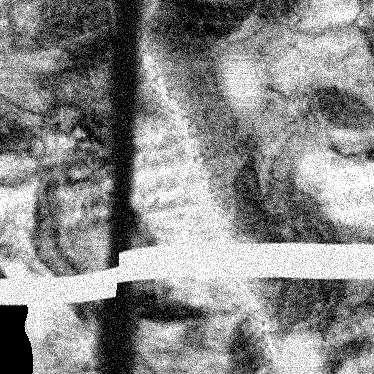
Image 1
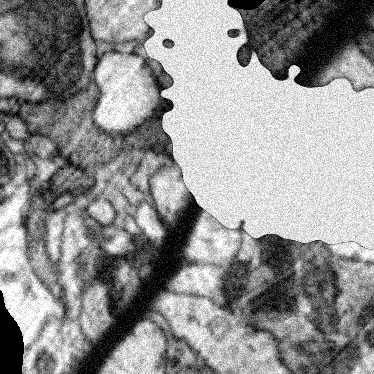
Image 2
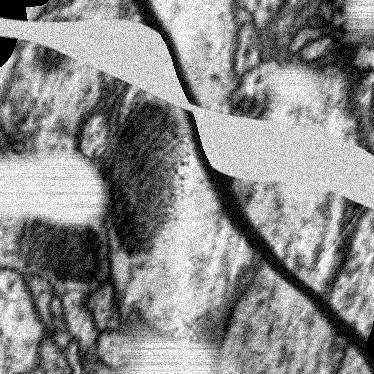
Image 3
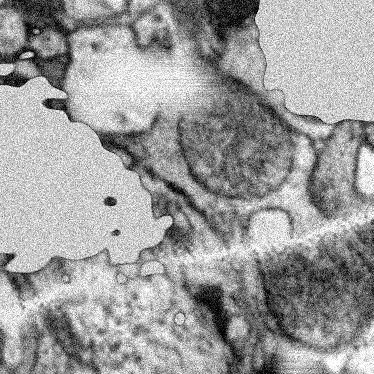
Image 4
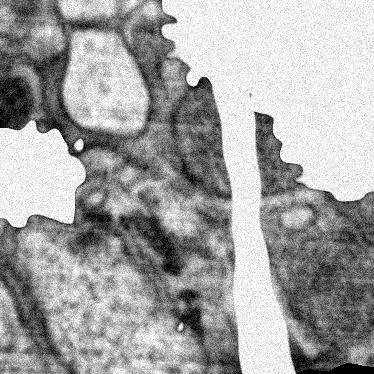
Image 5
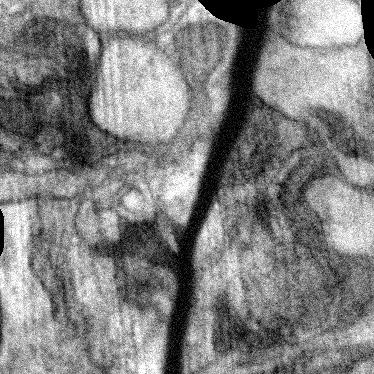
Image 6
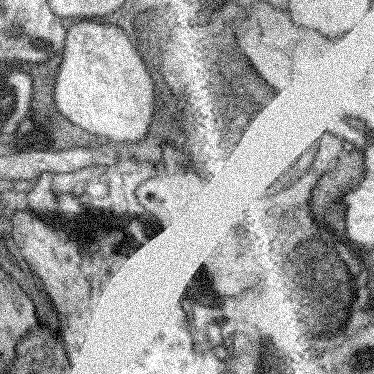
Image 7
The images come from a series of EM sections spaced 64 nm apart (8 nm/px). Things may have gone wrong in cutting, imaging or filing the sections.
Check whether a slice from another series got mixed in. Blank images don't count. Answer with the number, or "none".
3

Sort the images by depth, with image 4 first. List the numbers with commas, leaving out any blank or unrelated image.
4, 5, 7, 6, 1, 2

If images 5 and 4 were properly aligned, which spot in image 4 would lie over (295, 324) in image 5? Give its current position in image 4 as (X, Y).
(277, 324)

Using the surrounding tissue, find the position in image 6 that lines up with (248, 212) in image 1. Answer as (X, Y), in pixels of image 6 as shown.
(259, 231)

